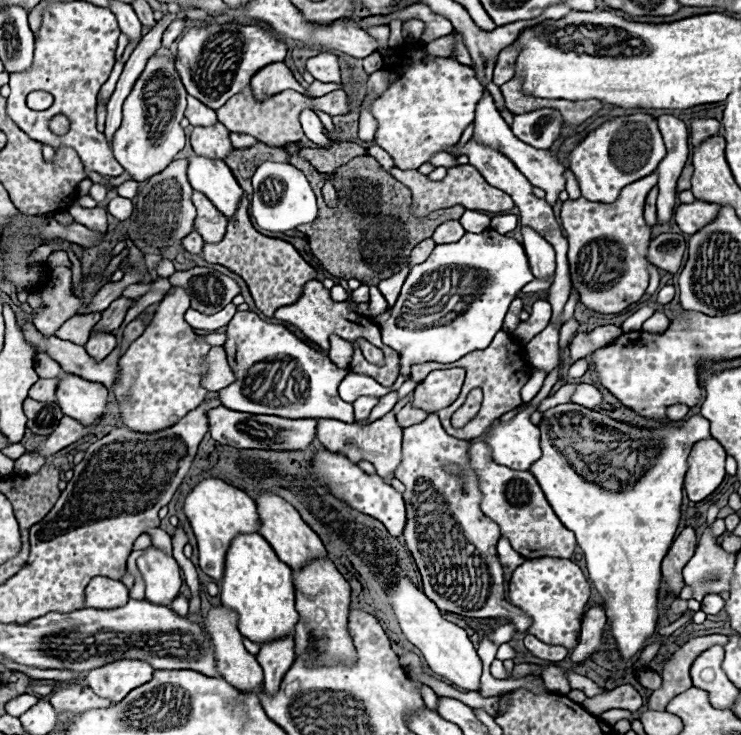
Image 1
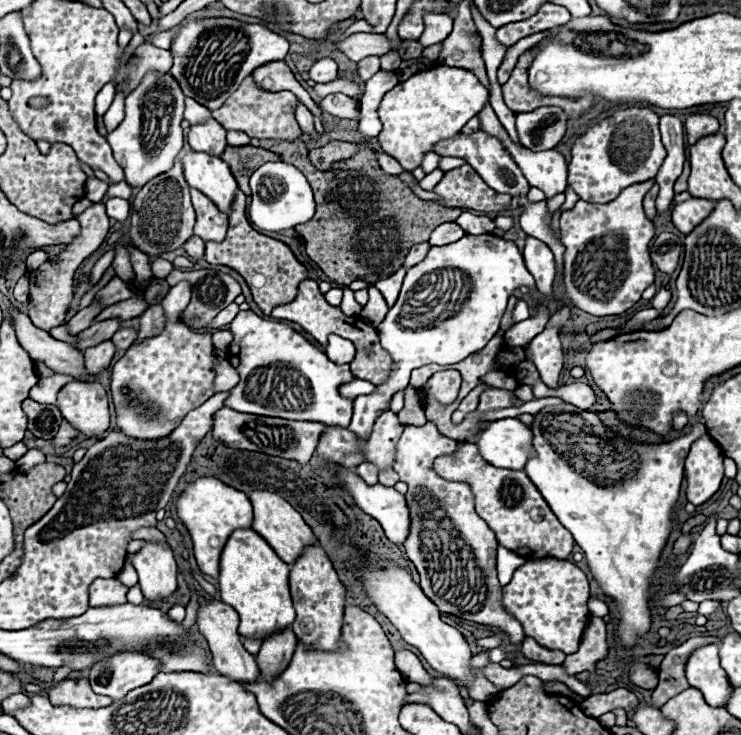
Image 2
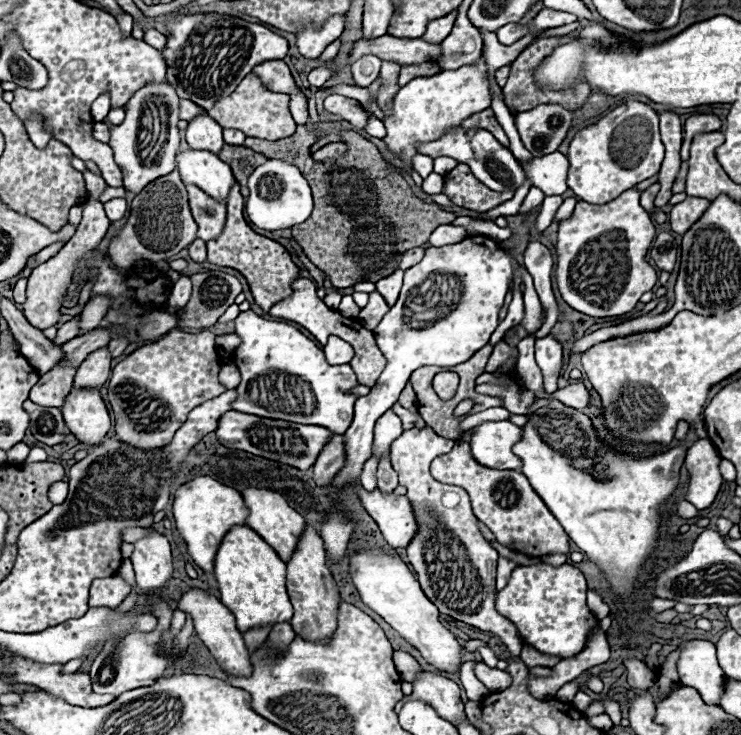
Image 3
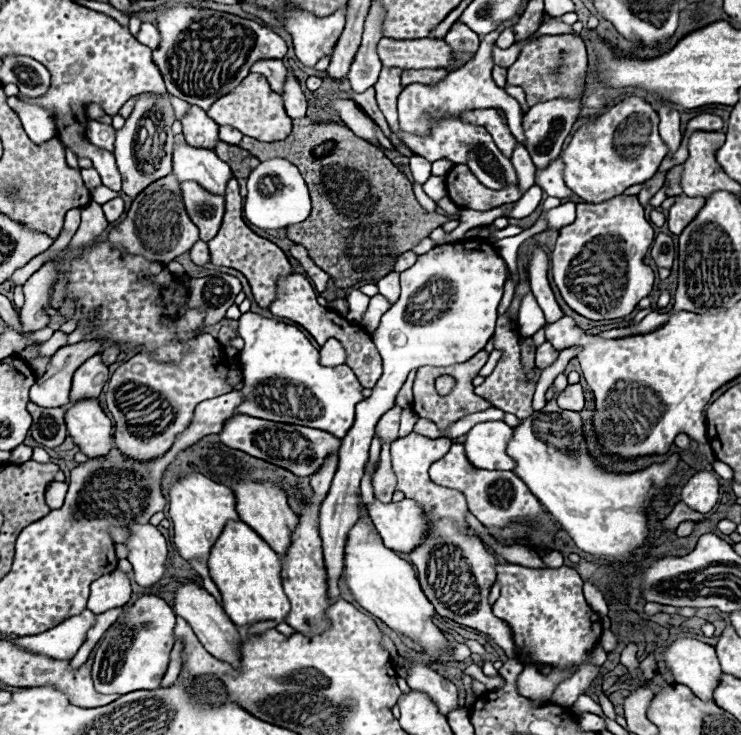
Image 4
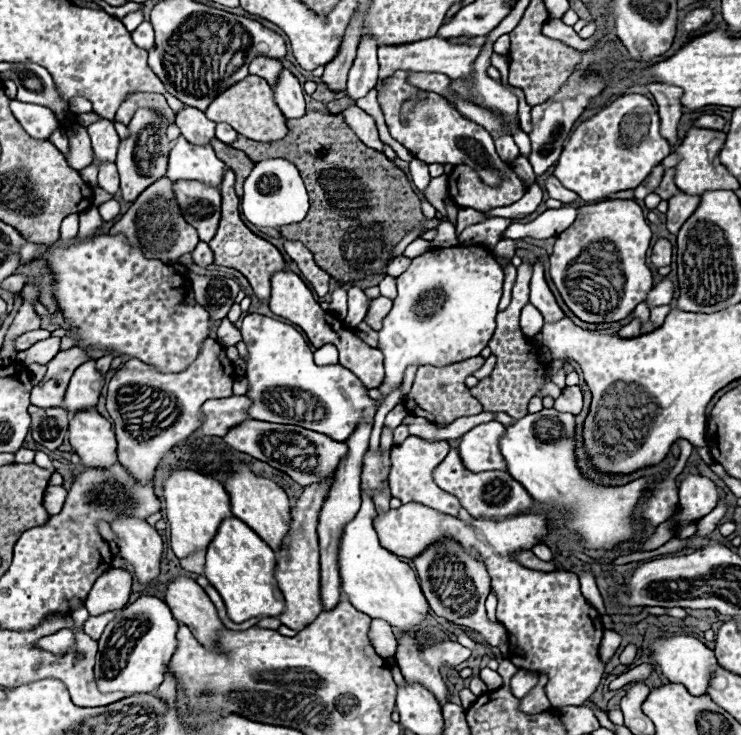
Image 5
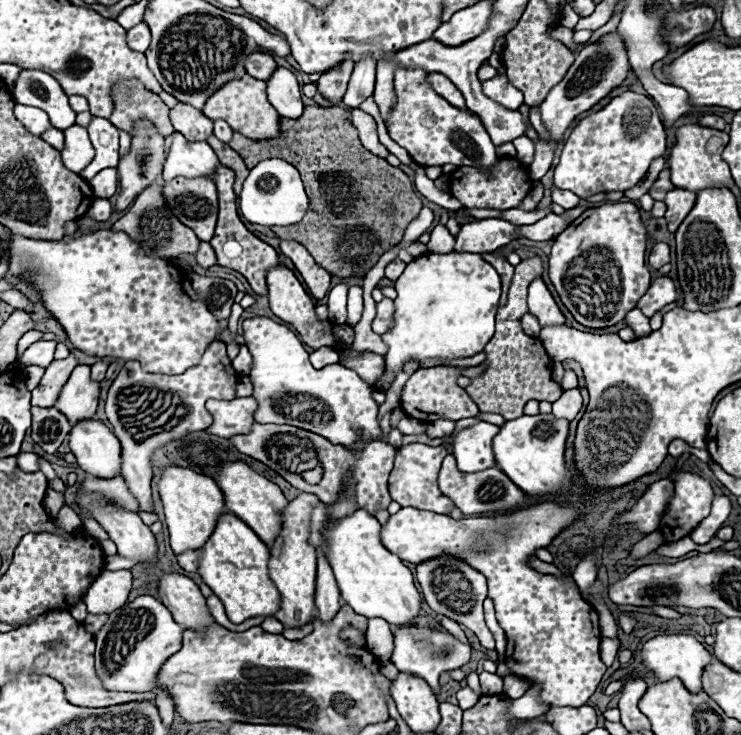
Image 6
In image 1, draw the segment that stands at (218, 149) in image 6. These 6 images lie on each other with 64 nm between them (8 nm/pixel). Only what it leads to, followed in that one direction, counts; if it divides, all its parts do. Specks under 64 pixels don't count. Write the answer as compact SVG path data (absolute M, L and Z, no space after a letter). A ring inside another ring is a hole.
M258 142L258 146L252 146L250 150L232 150L224 158L224 162L230 166L230 170L234 172L238 184L242 186L242 190L246 194L252 194L250 178L252 178L254 170L266 160L284 162L284 160L288 160L288 154L282 148L270 148L270 146Z

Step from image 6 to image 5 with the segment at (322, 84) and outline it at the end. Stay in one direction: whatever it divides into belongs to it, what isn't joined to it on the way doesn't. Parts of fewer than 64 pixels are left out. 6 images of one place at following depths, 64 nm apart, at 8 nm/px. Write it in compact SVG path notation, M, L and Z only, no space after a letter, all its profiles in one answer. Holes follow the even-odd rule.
M360 8L358 14L354 16L354 20L350 22L346 36L344 36L344 44L338 52L338 56L326 66L324 74L322 74L322 82L326 84L328 90L332 92L342 92L346 88L346 78L348 78L348 70L356 58L356 48L360 42L360 30L362 30L362 14L364 10Z

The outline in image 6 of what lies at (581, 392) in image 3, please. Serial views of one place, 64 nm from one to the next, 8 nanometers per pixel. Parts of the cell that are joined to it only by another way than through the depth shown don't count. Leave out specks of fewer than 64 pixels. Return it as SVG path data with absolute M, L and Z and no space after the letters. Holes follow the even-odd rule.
M578 388L566 390L554 404L552 404L552 414L554 418L566 418L572 420L582 408L582 396Z

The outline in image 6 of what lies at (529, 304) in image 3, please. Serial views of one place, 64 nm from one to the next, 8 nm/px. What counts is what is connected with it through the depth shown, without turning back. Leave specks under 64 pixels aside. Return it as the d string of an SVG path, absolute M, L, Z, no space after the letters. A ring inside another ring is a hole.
M527 312L522 318L522 328L523 331L532 337L538 337L541 331L540 325L538 324L538 320L532 316L529 312Z

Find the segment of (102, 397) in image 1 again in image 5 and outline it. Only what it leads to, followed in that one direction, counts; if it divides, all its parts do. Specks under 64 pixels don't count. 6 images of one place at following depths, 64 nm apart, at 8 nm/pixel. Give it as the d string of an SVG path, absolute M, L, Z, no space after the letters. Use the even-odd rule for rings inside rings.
M96 410L78 412L70 418L68 438L72 450L80 456L84 468L90 466L112 466L116 458L116 436L106 418L102 418Z

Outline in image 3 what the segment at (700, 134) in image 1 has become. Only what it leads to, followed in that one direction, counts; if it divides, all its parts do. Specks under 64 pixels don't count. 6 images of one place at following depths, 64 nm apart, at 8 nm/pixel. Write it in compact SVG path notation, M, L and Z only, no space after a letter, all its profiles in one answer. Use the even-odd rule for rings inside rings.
M700 114L700 116L690 116L684 124L684 137L680 156L682 161L686 161L690 154L690 142L692 136L696 134L704 134L704 132L716 132L722 128L722 122L718 116L714 114Z

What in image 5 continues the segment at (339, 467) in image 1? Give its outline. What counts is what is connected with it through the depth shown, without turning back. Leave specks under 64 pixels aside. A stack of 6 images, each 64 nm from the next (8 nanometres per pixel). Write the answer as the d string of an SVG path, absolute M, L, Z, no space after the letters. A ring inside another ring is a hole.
M404 504L398 510L388 510L376 516L376 532L380 544L402 556L414 560L426 548L450 538L462 544L464 550L474 550L484 562L492 582L492 592L498 598L496 618L508 630L510 654L508 658L520 670L546 674L546 696L552 706L580 706L598 688L604 664L598 658L598 646L602 640L602 626L598 612L580 594L578 576L566 570L558 572L534 572L524 568L514 554L530 550L542 544L548 536L548 516L540 514L518 514L506 520L474 520L462 522L452 516L444 516L422 504ZM594 612L594 620L590 616Z

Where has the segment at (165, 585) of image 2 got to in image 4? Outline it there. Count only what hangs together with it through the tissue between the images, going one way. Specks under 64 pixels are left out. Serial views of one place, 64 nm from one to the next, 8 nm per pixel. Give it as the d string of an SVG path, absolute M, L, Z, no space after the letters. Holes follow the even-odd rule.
M130 524L130 526L124 526L128 528L130 536L128 540L124 542L124 546L128 548L128 562L134 566L134 580L140 584L140 586L152 586L156 584L162 576L164 576L164 564L166 564L166 558L168 558L168 544L166 544L166 538L158 532L156 526L152 524Z

